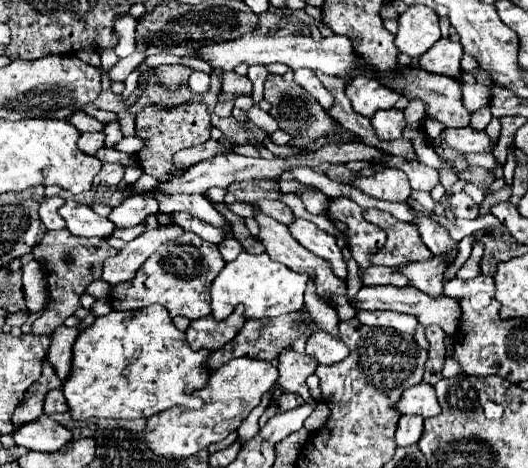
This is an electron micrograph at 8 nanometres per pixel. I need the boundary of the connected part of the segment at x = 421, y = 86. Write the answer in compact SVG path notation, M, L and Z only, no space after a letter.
M399 67L399 71L395 75L389 75L389 77L377 77L381 83L387 83L391 81L393 85L397 85L401 91L405 91L405 97L407 99L423 99L425 105L427 105L427 113L433 115L437 121L441 121L443 125L447 127L463 127L463 125L469 125L469 117L471 113L463 107L461 103L461 83L459 81L453 81L451 77L447 75L433 75L433 73L425 73L423 69L419 67L413 67L413 69L405 69L405 67Z

